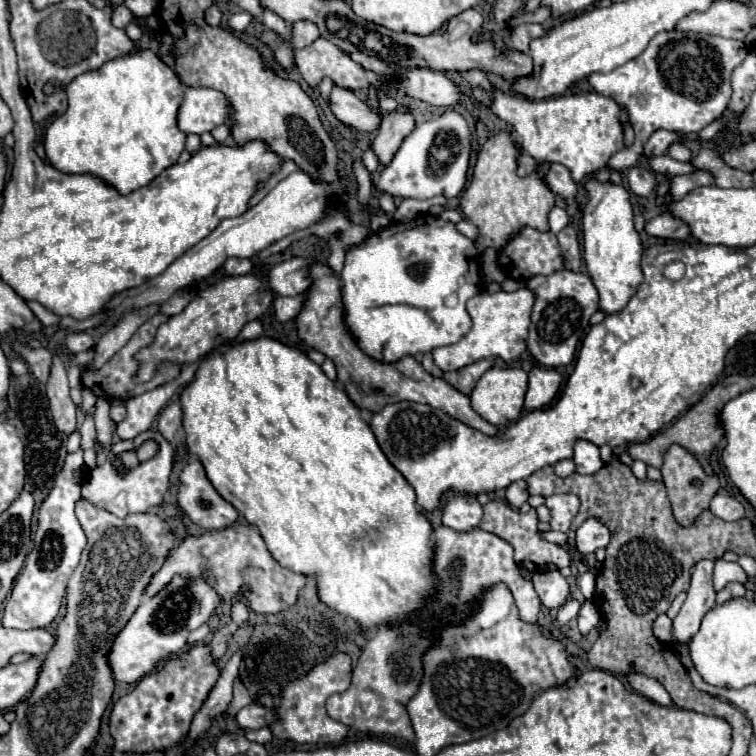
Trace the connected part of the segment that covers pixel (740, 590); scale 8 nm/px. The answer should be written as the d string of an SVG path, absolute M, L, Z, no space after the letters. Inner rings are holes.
M731 582L721 592L717 592L717 604L727 602L729 598L741 598L741 596L745 596L745 586L739 582Z

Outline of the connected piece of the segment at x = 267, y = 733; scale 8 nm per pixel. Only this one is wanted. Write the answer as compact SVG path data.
M259 728L259 730L245 730L245 738L249 738L251 742L259 742L265 744L271 740L271 730L269 728Z

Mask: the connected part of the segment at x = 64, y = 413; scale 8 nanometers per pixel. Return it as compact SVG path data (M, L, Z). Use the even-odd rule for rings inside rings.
M59 354L53 356L51 376L47 382L47 398L49 398L49 408L51 408L57 430L63 432L65 436L73 434L77 430L77 406L73 404L69 396L67 372Z

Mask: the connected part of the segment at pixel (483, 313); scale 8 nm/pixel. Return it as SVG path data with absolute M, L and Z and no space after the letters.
M521 288L517 292L479 292L467 302L467 312L473 320L471 330L455 344L435 348L433 360L441 370L459 370L461 366L473 364L481 358L501 358L505 362L519 358L525 352L525 338L529 330L529 314L533 308L533 294L529 294L527 288Z

